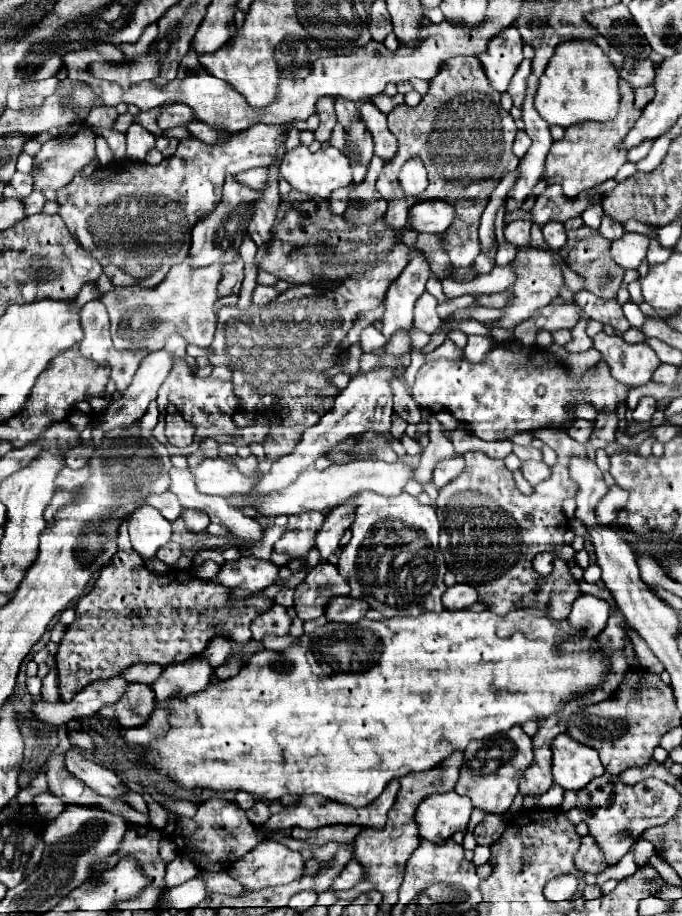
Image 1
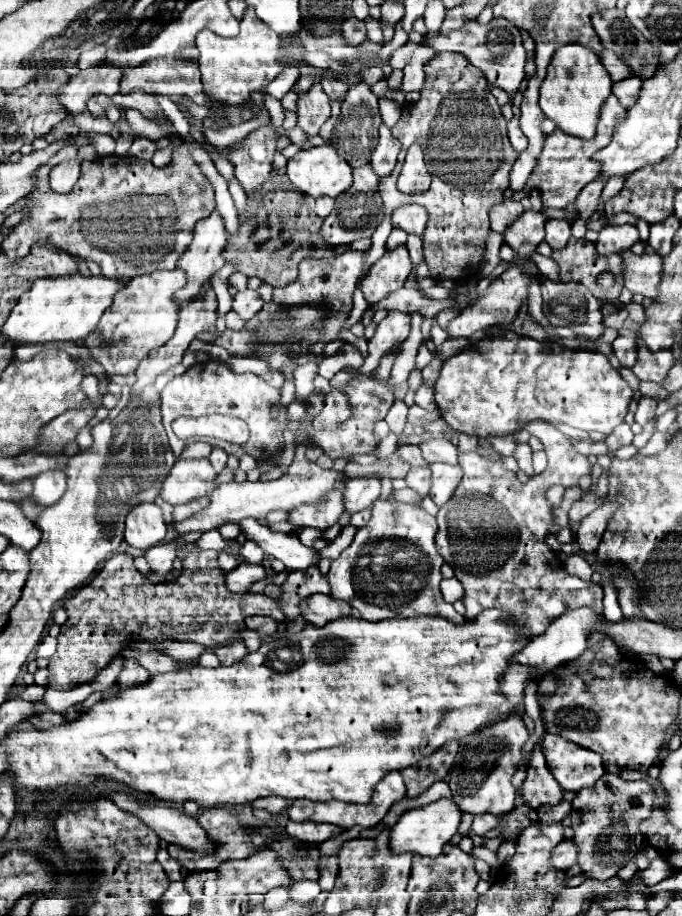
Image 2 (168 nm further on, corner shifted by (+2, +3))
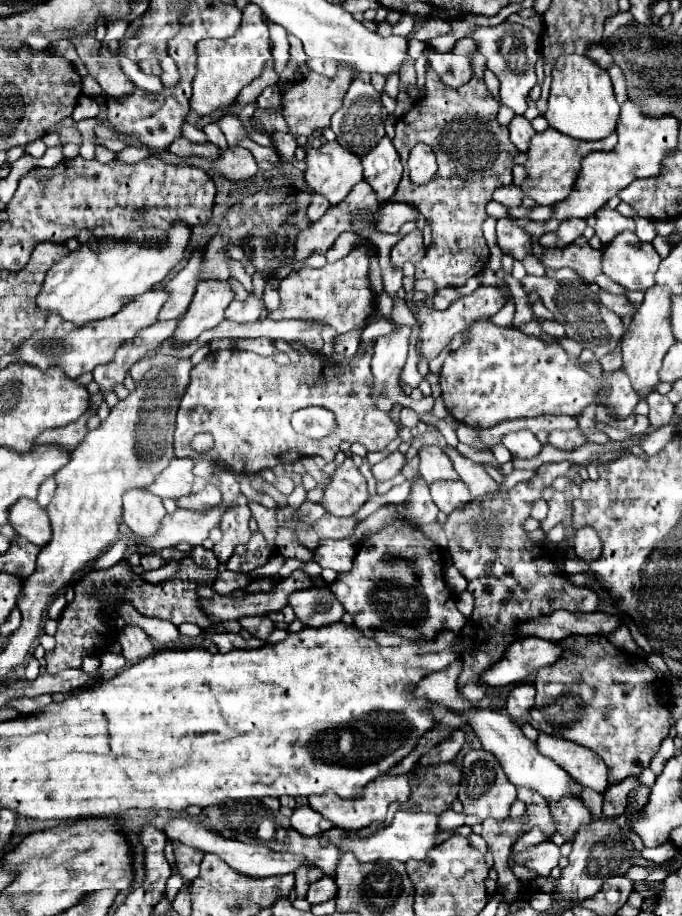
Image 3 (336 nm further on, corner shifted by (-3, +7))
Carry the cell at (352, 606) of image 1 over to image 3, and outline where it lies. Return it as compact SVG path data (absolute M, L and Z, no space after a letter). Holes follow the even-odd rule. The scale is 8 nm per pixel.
M328 587L302 589L292 593L288 605L306 627L332 625L342 619L344 607Z

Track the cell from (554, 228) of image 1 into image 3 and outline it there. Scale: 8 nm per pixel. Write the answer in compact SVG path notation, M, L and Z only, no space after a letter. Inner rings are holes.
M568 219L558 227L556 233L542 235L540 237L540 245L542 247L566 247L574 239L578 239L584 229L586 229L586 221L584 219Z

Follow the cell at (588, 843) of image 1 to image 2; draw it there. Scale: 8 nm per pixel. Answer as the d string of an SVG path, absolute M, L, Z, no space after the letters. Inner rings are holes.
M565 839L555 847L555 851L551 855L551 865L555 869L569 869L577 863L577 857L579 857L579 849L577 849L575 841Z

